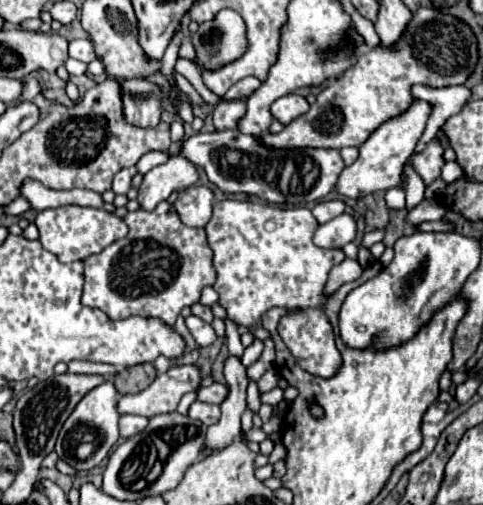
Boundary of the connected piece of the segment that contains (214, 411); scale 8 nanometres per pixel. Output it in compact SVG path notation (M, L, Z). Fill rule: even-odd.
M194 401L192 407L190 407L190 411L188 411L188 417L198 419L204 425L214 425L220 419L220 407L218 405L210 405L210 403Z

